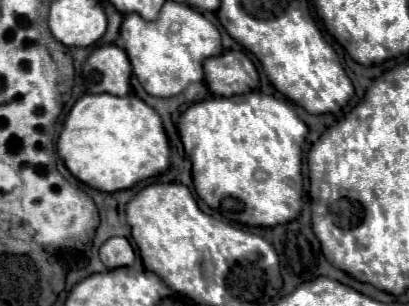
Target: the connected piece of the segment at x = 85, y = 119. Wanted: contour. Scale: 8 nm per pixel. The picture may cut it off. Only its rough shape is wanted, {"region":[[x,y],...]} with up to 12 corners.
{"region":[[134,93],[82,95],[58,155],[106,193],[164,173],[162,119]]}

